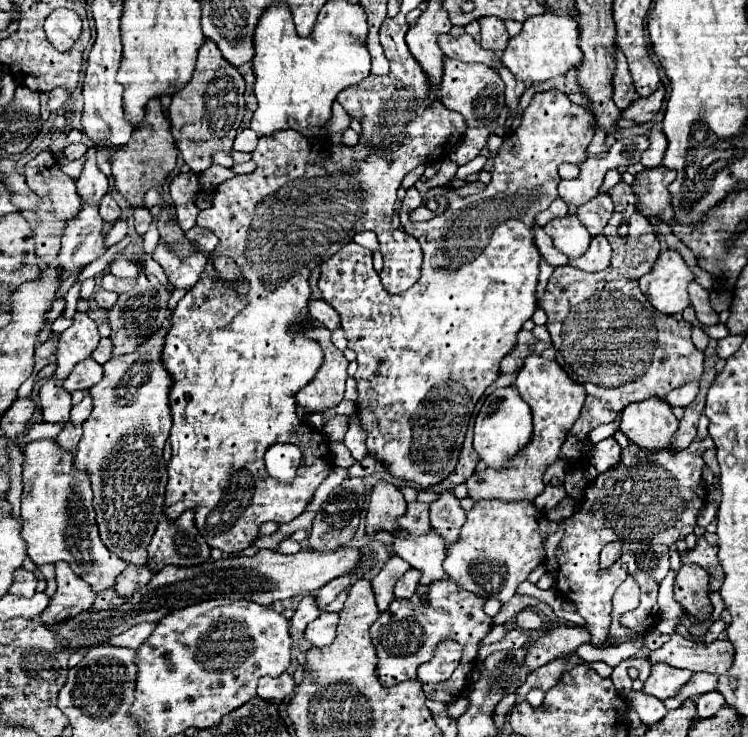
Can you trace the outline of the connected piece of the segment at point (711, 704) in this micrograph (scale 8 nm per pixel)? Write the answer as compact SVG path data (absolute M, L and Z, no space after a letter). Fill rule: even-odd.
M706 692L702 696L696 698L696 706L698 706L698 718L712 718L722 706L724 706L724 698L718 692Z

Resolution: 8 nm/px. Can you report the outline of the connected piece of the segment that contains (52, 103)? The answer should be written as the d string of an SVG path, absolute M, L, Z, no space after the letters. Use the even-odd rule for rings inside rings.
M56 88L56 90L52 90L50 92L50 100L48 100L48 106L50 106L50 110L58 110L66 100L68 100L68 92L64 90L64 88Z

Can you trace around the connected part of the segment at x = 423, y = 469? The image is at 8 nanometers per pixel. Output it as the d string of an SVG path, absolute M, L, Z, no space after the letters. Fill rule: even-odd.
M548 90L548 92L542 92L542 94L534 94L530 106L524 110L522 126L516 132L504 136L504 142L502 142L498 154L494 156L492 182L486 186L484 192L468 196L468 198L460 198L458 194L454 194L454 190L450 190L446 194L446 198L450 198L450 208L446 212L437 214L428 222L412 222L410 212L423 205L423 197L420 196L420 192L414 186L408 188L406 198L402 200L402 226L404 226L404 230L408 234L412 234L422 244L424 262L422 262L422 276L406 292L402 292L402 294L386 292L378 272L374 270L373 253L362 246L354 246L354 242L348 242L332 258L328 258L326 262L320 264L318 290L322 294L322 300L328 302L340 314L340 322L342 322L342 328L344 328L346 338L348 338L348 348L352 348L358 354L358 358L356 358L358 370L354 374L356 390L358 390L356 408L358 408L360 426L366 432L366 452L368 452L368 456L374 456L376 460L386 464L388 472L394 478L414 482L414 484L418 484L422 488L430 488L430 486L440 484L442 480L446 480L454 472L454 468L458 464L458 458L460 458L462 442L464 442L464 436L466 436L466 430L468 430L468 422L470 422L470 416L474 412L476 402L480 400L484 390L500 376L500 360L516 346L516 336L518 336L522 324L526 320L530 320L534 310L536 310L534 296L536 296L536 284L538 284L538 274L540 274L540 268L538 268L540 254L538 254L538 248L534 246L534 238L532 238L534 216L538 212L546 210L558 198L558 184L560 184L558 166L562 162L582 164L586 160L586 148L594 138L594 126L592 124L594 124L594 116L586 108L572 104L566 94L562 94L558 90Z

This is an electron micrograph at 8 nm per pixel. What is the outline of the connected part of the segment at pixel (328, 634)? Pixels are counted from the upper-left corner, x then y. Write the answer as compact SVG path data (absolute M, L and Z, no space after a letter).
M322 612L314 622L306 628L306 640L310 640L314 646L328 646L336 638L336 626L338 626L338 612Z

